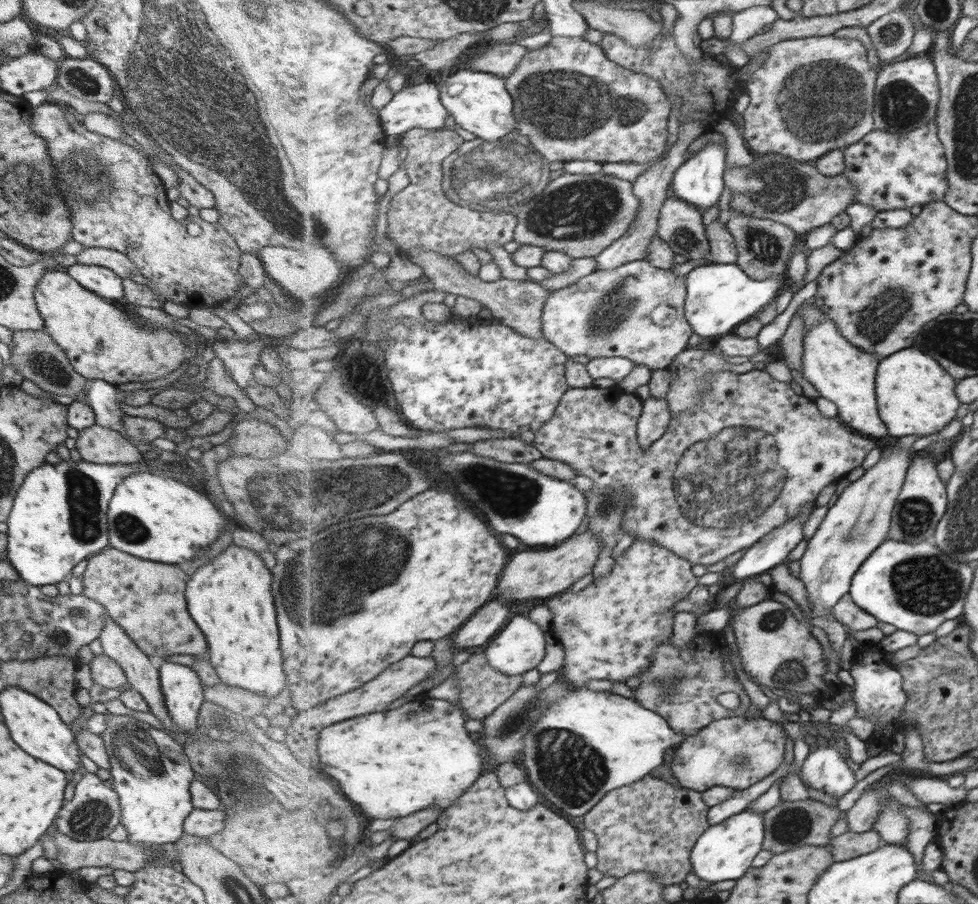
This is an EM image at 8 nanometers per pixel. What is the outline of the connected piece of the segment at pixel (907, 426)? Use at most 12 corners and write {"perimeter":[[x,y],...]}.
{"perimeter":[[907,348],[882,359],[878,409],[890,435],[941,432],[958,381]]}

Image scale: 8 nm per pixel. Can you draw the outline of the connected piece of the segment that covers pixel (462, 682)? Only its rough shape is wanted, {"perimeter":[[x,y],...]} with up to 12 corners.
{"perimeter":[[485,648],[456,668],[458,704],[486,719],[523,682],[491,666]]}

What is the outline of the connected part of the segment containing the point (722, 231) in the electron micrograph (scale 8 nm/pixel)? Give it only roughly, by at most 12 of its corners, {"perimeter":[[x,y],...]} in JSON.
{"perimeter":[[714,220],[707,227],[712,260],[738,264],[735,237]]}

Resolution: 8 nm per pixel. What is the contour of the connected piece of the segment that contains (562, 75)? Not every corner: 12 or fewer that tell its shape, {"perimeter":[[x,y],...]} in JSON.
{"perimeter":[[554,36],[507,90],[551,162],[658,162],[671,101]]}

